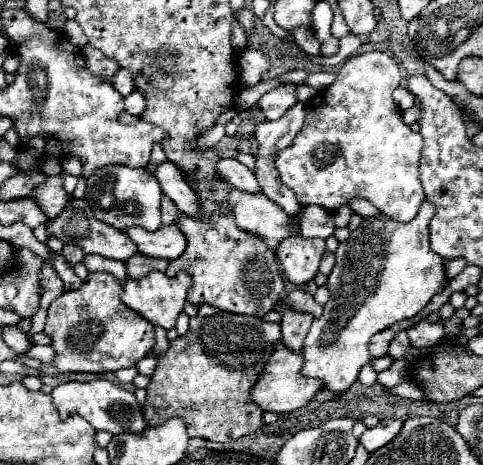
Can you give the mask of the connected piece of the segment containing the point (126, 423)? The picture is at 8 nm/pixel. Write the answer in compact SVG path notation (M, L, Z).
M94 380L94 382L84 382L84 384L82 382L60 384L52 390L52 400L56 408L60 410L60 418L78 414L84 420L88 420L92 428L96 430L106 430L110 434L122 434L122 432L142 434L146 430L146 420L134 394L108 380Z

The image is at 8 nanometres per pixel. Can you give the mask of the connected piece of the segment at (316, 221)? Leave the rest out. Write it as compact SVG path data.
M318 206L302 208L300 212L300 236L302 238L314 238L314 236L328 238L334 234L334 230L336 230L334 218L328 212L320 210Z

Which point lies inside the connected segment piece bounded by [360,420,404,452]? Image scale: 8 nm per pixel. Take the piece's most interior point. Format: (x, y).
(374, 438)

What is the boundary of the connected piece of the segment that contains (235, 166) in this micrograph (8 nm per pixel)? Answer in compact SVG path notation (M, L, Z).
M234 158L216 160L216 172L240 190L246 190L246 192L252 192L252 194L260 192L254 172L250 168L246 168L244 164L240 164L238 160L234 160Z

